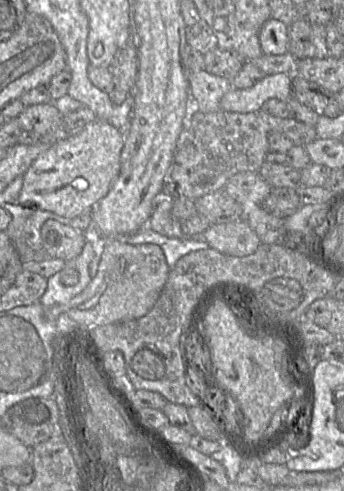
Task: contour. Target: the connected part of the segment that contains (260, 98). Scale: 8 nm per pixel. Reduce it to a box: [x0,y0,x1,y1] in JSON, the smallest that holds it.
[220,74,292,113]

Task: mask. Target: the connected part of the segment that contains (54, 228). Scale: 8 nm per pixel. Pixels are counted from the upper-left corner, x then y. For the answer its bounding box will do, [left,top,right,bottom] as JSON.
[40,220,87,261]

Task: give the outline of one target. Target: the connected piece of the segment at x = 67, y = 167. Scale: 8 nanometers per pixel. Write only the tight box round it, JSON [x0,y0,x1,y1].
[19,119,125,218]

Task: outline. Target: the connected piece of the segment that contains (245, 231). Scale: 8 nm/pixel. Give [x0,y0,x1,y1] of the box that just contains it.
[203,219,260,257]

